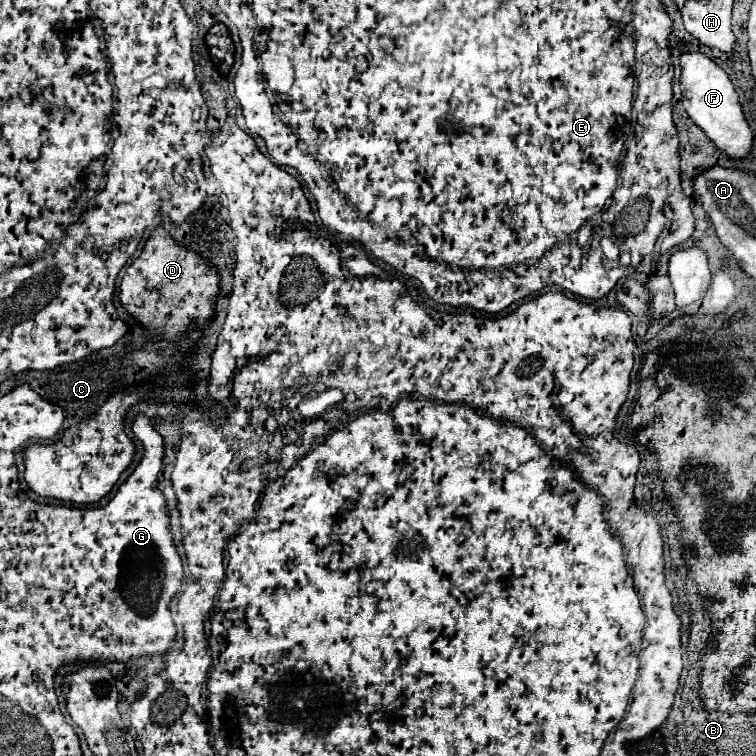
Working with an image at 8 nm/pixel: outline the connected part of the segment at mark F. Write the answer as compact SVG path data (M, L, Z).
M684 53L680 57L680 65L682 65L680 85L682 85L682 95L684 95L682 103L692 123L698 125L706 133L706 137L728 159L746 159L752 151L754 133L742 113L738 93L732 81L728 79L728 75L724 73L724 69L718 67L712 59L708 59L702 53Z

